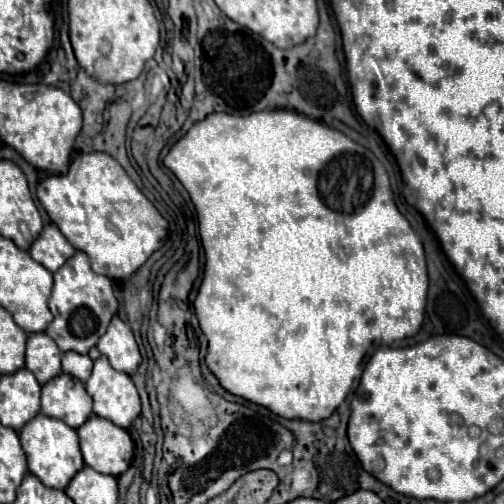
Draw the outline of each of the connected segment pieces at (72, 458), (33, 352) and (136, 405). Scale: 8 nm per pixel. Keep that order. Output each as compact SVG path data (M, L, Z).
M36 416L20 430L20 444L28 458L28 470L48 488L64 490L72 476L84 468L84 460L78 446L78 434L74 428L68 428L62 420L50 416Z
M38 332L28 336L26 368L36 376L36 380L42 386L62 374L60 358L62 358L62 352L48 334Z
M100 356L94 362L86 390L94 400L94 414L120 428L130 428L142 410L138 390L130 376L114 370L106 356Z

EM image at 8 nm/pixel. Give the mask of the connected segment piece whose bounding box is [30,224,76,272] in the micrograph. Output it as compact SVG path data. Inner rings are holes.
M54 224L44 226L42 234L34 240L30 248L30 256L50 272L56 272L68 258L74 256L74 252L76 250Z

